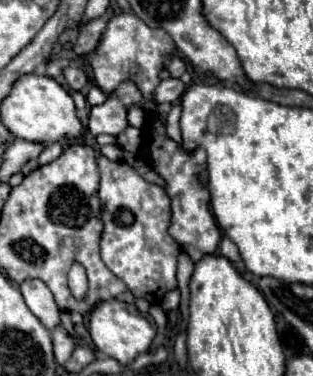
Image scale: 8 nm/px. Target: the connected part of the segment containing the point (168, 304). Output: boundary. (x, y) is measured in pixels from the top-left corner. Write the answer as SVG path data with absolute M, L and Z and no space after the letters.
M178 289L171 290L164 296L161 306L165 313L169 313L171 310L179 307L180 296Z

